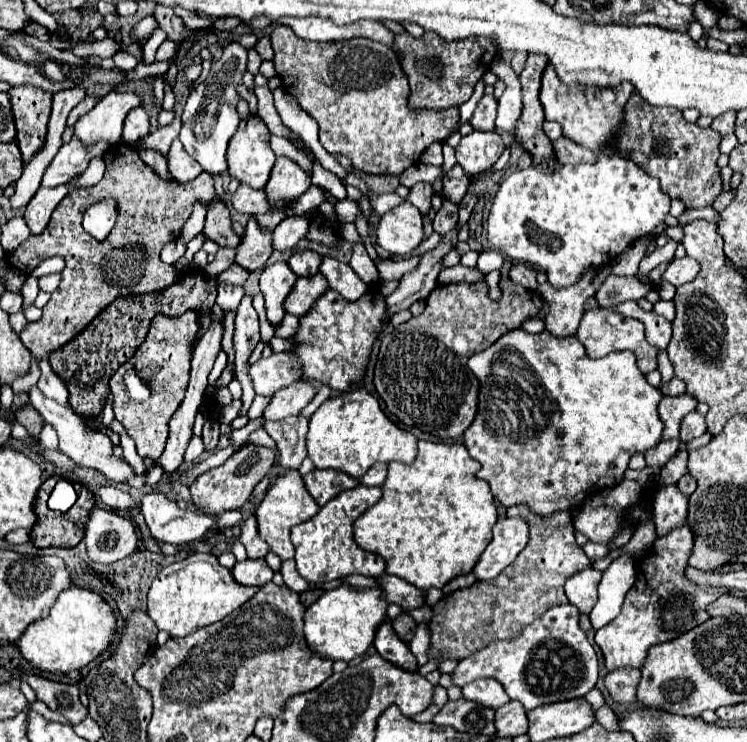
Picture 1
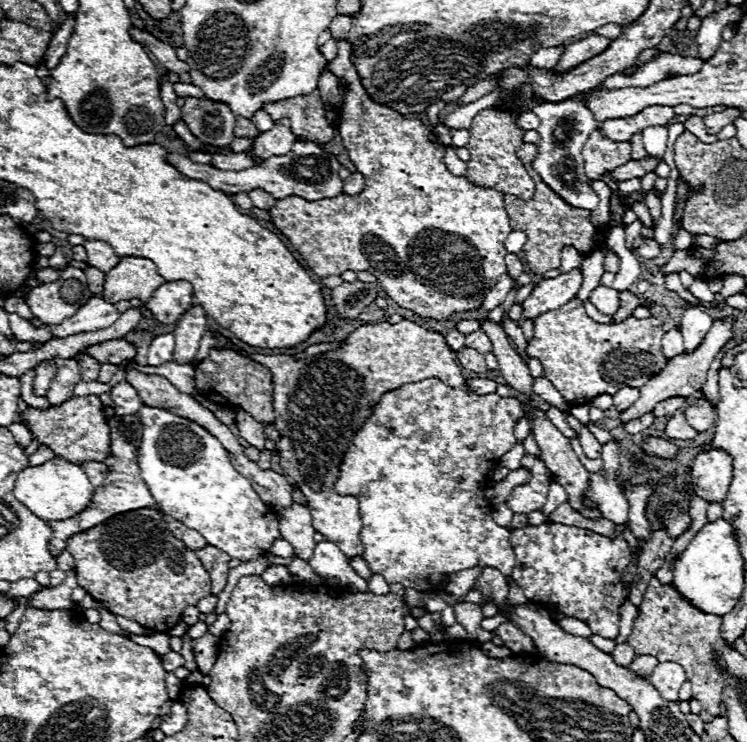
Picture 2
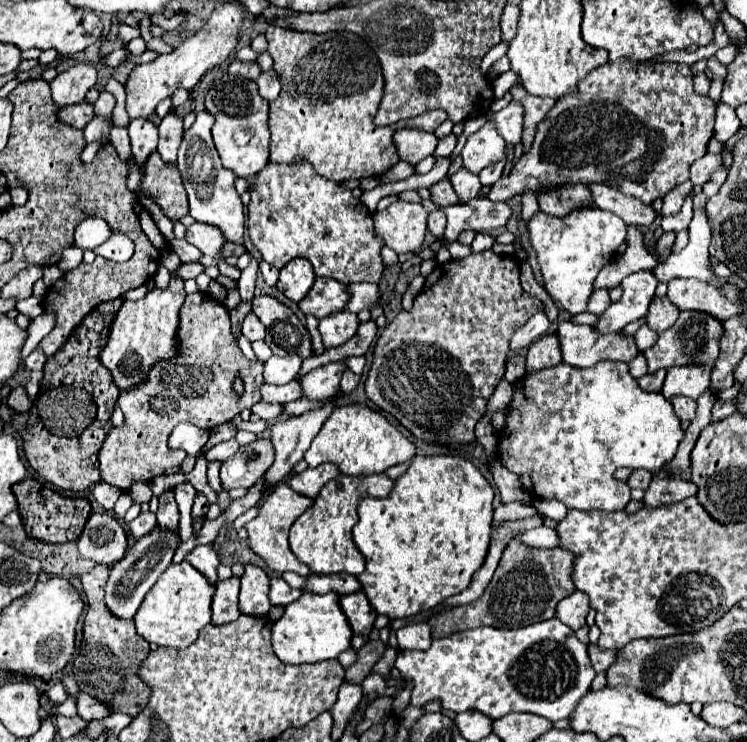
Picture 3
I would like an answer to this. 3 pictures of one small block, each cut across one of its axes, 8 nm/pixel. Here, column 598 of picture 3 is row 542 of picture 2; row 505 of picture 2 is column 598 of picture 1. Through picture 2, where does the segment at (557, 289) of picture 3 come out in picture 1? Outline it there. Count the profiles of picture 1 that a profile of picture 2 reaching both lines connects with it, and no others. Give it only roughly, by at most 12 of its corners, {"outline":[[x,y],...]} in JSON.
{"outline":[[628,158],[512,172],[486,220],[556,288],[670,214]]}

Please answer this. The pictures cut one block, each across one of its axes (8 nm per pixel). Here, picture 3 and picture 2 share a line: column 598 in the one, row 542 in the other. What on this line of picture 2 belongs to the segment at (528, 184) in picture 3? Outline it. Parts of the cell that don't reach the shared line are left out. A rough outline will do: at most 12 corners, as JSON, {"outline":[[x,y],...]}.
{"outline":[[154,508],[74,534],[78,586],[158,632],[210,594]]}

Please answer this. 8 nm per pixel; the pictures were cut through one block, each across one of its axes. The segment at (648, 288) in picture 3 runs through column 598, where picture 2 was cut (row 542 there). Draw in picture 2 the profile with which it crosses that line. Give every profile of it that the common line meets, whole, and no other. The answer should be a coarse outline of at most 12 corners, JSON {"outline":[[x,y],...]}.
{"outline":[[318,542],[310,566],[320,576],[338,576],[350,590],[368,590],[334,542]]}

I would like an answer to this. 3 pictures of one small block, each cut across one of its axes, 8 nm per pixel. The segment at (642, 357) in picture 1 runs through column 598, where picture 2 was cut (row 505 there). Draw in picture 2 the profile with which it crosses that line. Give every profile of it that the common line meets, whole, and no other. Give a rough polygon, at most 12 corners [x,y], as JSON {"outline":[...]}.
{"outline":[[358,326],[338,350],[252,354],[272,372],[280,466],[314,530],[362,556],[358,500],[334,490],[382,394],[464,384],[438,332]]}

